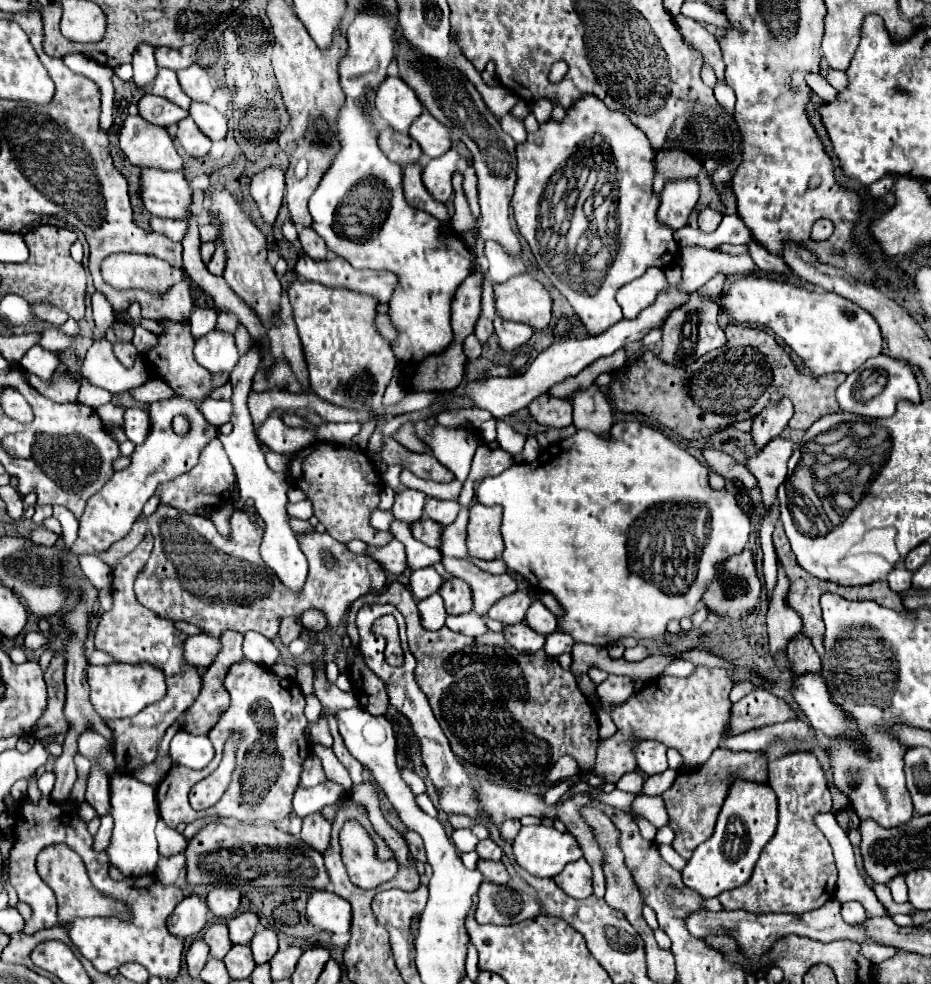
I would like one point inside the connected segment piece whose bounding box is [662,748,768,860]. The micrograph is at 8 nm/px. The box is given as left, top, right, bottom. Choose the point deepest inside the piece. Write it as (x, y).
(693, 802)

